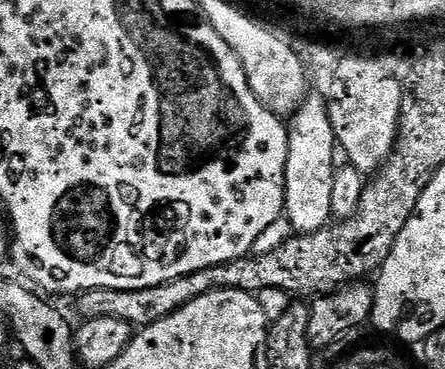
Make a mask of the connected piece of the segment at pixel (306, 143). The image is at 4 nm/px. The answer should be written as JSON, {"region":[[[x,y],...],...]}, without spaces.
{"region":[[[305,95],[303,102],[292,113],[290,123],[287,125],[288,157],[286,158],[286,198],[284,199],[284,216],[286,218],[276,220],[270,226],[266,226],[266,230],[262,230],[258,242],[254,242],[252,247],[252,252],[255,255],[261,256],[262,254],[270,254],[270,250],[278,250],[278,246],[285,244],[294,233],[301,236],[314,234],[333,223],[331,202],[333,201],[334,176],[338,169],[338,161],[336,162],[338,145],[334,134],[334,126],[330,122],[327,99],[323,95],[312,95]]]}

